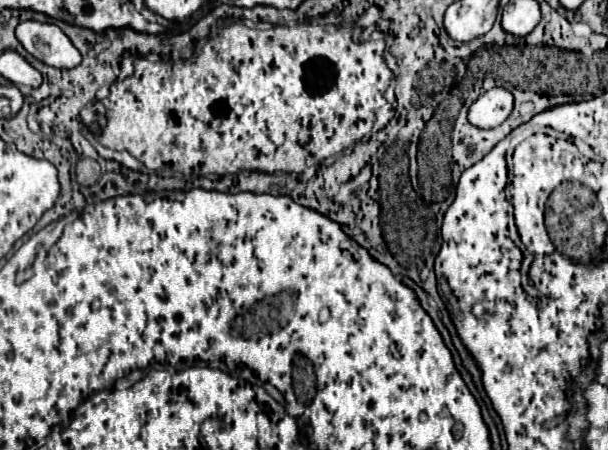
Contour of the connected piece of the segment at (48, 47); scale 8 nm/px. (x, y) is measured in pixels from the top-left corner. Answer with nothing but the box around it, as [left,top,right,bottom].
[17,21,81,69]

